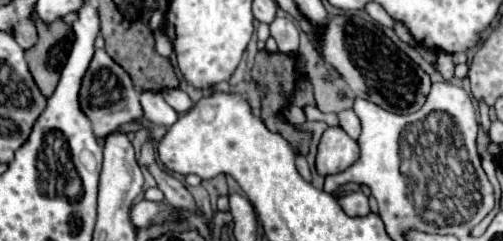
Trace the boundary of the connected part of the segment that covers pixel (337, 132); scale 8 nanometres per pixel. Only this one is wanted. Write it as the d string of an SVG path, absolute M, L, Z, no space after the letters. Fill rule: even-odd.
M329 127L317 147L317 171L331 175L345 171L359 157L359 145L341 127Z

